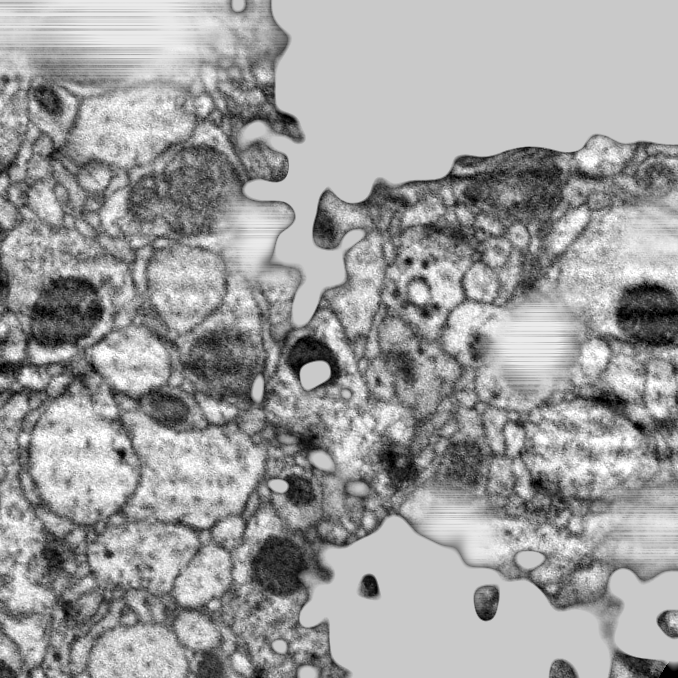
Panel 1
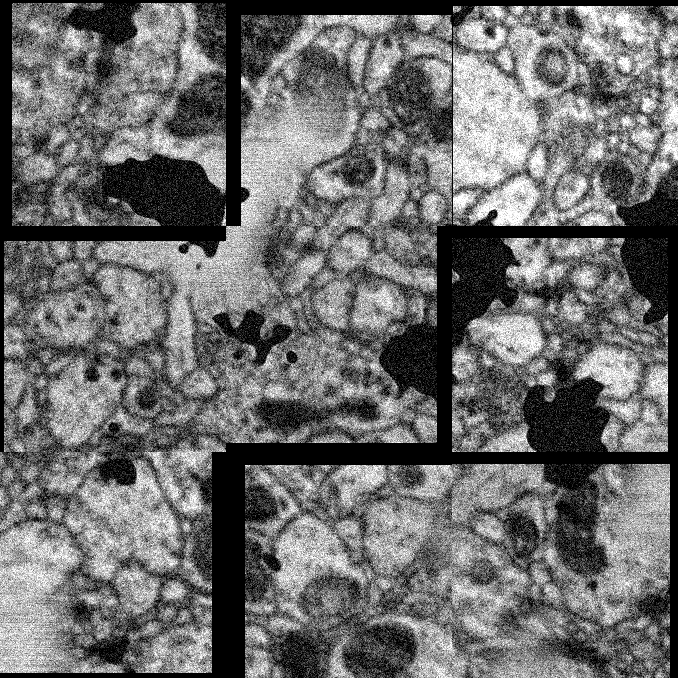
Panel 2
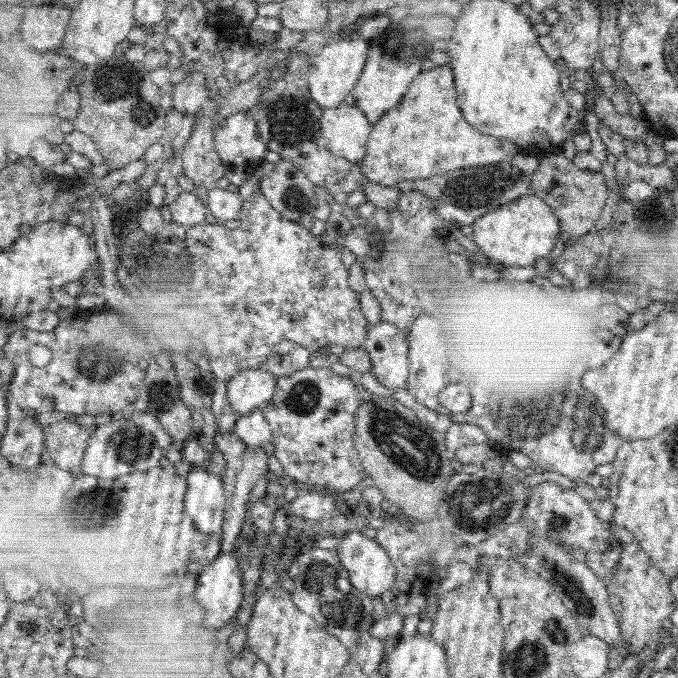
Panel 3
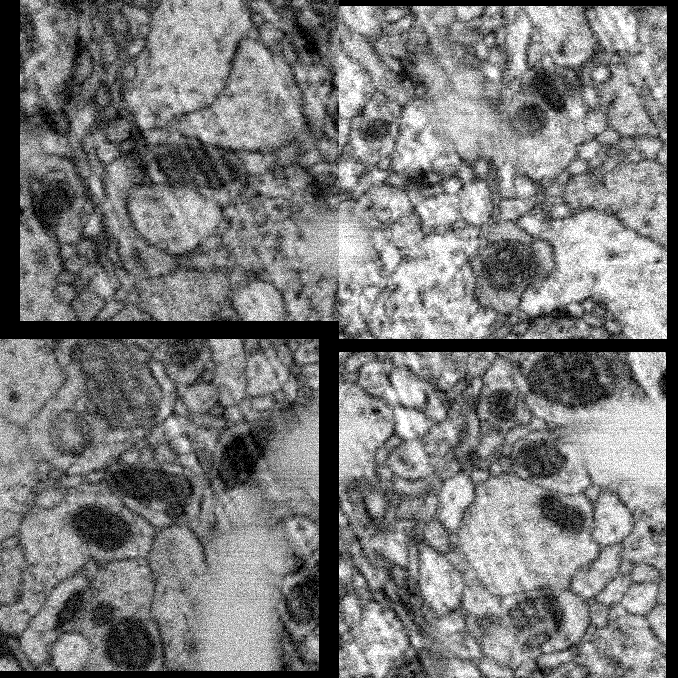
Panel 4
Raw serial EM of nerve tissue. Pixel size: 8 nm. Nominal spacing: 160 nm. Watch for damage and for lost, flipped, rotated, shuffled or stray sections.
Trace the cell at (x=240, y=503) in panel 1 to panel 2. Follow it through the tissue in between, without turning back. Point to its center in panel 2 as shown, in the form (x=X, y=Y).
(x=120, y=512)

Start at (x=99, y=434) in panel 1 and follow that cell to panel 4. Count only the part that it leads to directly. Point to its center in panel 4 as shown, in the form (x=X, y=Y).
(x=187, y=59)

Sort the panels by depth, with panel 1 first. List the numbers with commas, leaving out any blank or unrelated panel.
1, 3, 4, 2

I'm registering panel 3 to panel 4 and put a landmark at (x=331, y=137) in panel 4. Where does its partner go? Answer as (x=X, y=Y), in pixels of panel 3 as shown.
(x=366, y=155)

